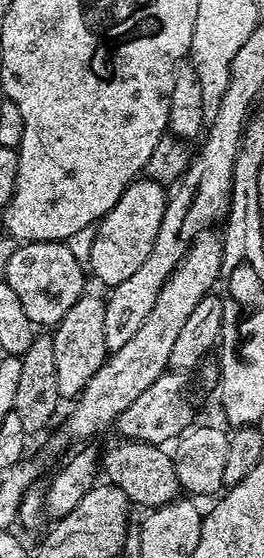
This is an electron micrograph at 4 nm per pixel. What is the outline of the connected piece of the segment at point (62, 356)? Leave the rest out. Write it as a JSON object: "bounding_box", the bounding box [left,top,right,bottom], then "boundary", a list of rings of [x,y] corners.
{"bounding_box":[53,295,109,398],"boundary":[[[85,295],[80,301],[73,303],[69,315],[65,315],[65,319],[61,319],[59,324],[54,326],[53,336],[55,338],[53,355],[57,355],[57,391],[60,398],[78,398],[89,383],[89,379],[97,375],[97,371],[109,356],[105,343],[104,298]]]}

